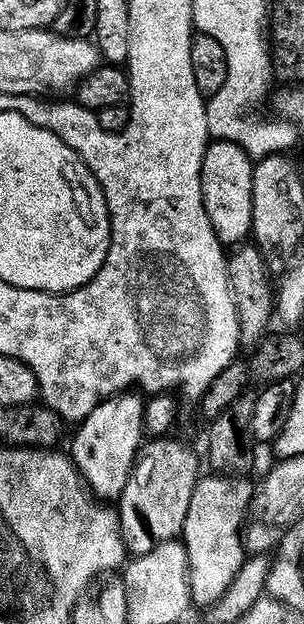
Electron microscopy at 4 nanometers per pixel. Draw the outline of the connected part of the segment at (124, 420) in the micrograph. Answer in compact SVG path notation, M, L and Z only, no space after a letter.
M138 393L111 395L103 403L96 405L96 409L92 409L92 413L88 413L88 417L84 417L77 424L78 432L68 448L68 454L74 460L74 468L82 474L87 488L102 501L119 498L125 482L128 481L130 470L133 469L139 447L144 443L144 399L141 394L130 394Z

